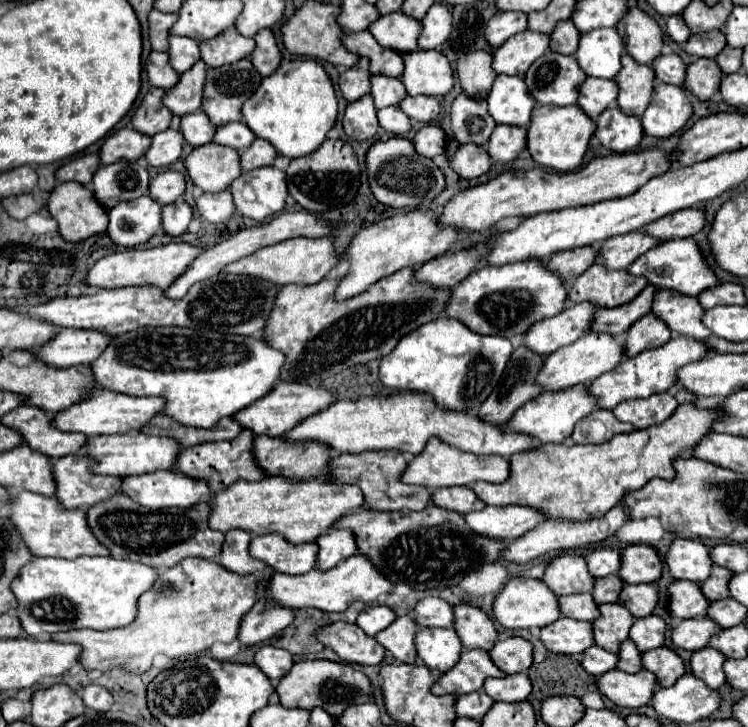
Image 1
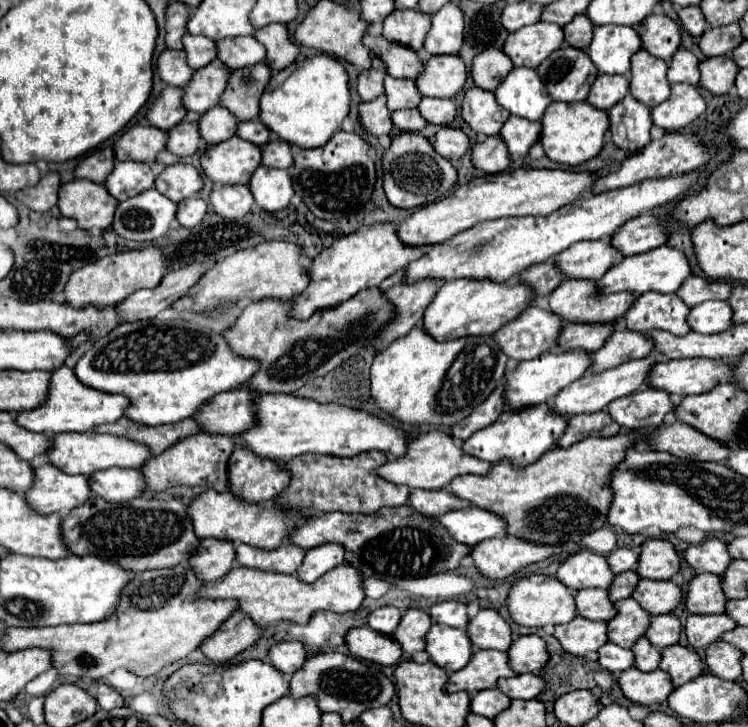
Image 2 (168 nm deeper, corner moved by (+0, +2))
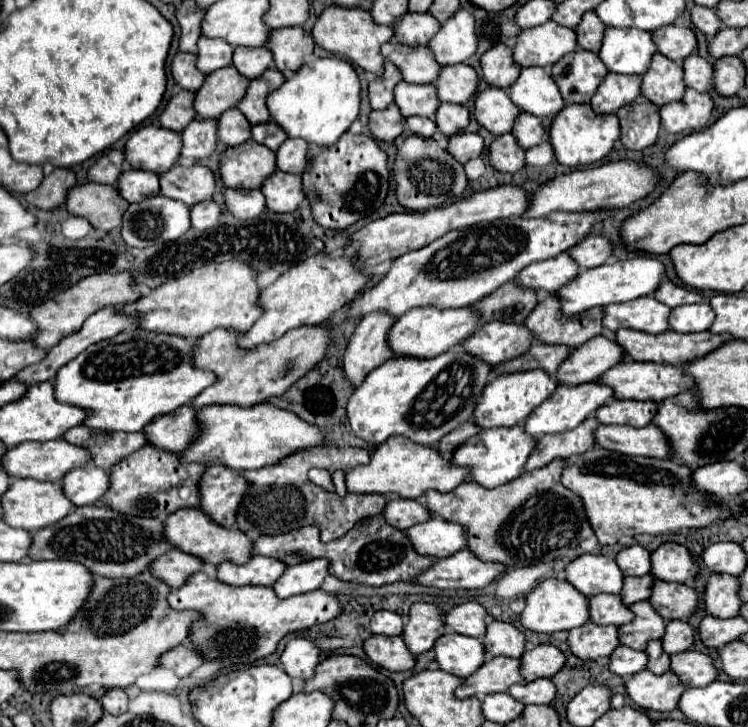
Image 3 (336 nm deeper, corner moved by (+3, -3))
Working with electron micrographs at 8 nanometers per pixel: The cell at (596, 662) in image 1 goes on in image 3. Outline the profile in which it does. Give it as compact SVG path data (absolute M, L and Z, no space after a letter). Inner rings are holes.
M618 646L612 654L610 654L610 672L618 674L618 676L632 676L636 672L642 672L646 668L646 654L632 650L628 646Z

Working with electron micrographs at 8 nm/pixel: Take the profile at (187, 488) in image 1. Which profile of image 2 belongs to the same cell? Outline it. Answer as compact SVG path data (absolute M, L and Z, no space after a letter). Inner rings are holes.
M103 469L89 475L89 485L95 495L111 503L129 501L143 495L143 475L137 469Z

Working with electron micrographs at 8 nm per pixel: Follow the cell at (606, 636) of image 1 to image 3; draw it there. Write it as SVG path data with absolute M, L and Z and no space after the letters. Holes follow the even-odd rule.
M636 602L630 606L634 612L634 620L618 628L620 644L636 650L644 650L648 640L662 638L664 634L664 620L654 612L650 602Z

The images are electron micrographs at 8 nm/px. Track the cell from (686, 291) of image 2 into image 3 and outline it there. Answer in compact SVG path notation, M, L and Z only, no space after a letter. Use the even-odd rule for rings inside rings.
M666 280L656 292L654 292L654 298L664 302L666 306L670 308L676 308L676 306L682 306L682 304L698 304L698 302L704 302L704 296L698 294L696 290L688 290L684 286L676 286L672 284L670 280ZM682 300L688 300L688 302L682 302Z

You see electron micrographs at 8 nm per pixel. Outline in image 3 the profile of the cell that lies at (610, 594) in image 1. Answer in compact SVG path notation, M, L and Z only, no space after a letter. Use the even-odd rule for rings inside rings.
M650 574L646 576L626 576L624 578L624 588L620 592L622 600L626 602L626 606L634 604L634 602L640 602L640 600L648 600L650 598L650 590L652 590L652 584L654 584L654 578Z

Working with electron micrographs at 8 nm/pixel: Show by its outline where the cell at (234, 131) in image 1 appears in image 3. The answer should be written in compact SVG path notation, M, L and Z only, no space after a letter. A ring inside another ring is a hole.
M266 122L266 124L252 126L252 140L268 146L270 150L276 150L286 138L288 138L286 132L280 130L280 126L276 126L276 122Z

